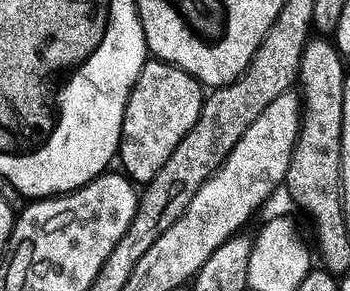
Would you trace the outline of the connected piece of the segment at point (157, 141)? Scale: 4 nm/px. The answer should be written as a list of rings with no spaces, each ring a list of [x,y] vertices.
[[[149,61],[131,90],[121,148],[122,170],[128,179],[139,185],[152,183],[165,169],[169,157],[185,141],[185,137],[197,125],[203,112],[205,88],[199,80],[185,73],[180,67],[168,63]]]

